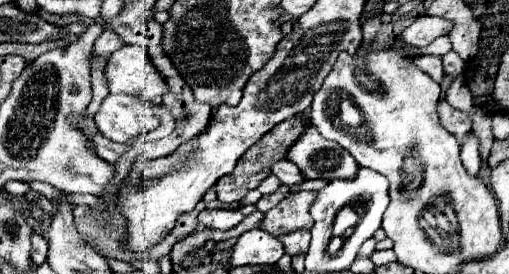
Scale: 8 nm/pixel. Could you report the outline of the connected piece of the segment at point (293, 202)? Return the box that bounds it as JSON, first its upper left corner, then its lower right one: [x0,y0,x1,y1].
[261,190,315,236]

